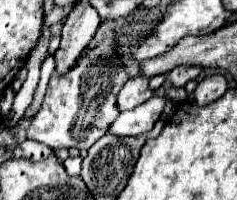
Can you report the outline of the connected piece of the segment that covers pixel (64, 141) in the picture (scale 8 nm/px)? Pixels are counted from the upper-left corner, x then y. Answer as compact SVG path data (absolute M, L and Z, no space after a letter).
M122 16L118 20L102 20L92 42L84 48L76 64L66 74L52 74L44 102L38 114L32 118L26 138L42 142L52 150L58 148L78 148L88 150L98 138L108 132L108 126L118 118L116 96L128 80L128 68L118 56L118 32L132 26L136 16Z

